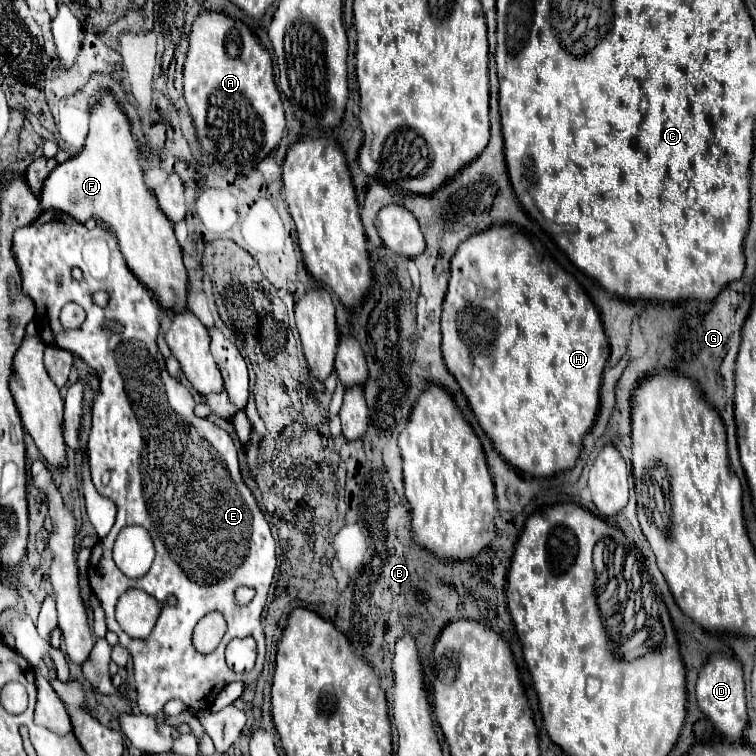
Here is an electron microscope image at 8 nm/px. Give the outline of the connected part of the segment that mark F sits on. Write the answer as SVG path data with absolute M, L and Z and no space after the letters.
M93 104L91 108L91 122L89 122L89 136L81 150L81 154L73 156L71 160L59 164L47 178L41 194L41 206L45 210L61 210L71 214L77 222L87 222L87 218L101 218L111 226L115 232L121 252L127 258L129 268L133 274L151 290L155 292L155 300L161 308L171 312L187 310L187 270L183 266L183 254L177 244L173 224L165 220L165 214L157 208L157 200L143 184L143 170L139 166L139 150L137 142L131 134L129 120L121 120L117 112L113 112L117 104Z

